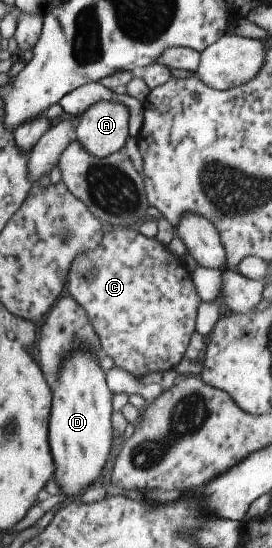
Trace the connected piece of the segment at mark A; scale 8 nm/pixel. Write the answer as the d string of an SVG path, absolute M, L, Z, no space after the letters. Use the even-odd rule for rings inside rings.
M115 101L92 104L79 117L74 139L97 158L118 152L128 137L129 111Z

